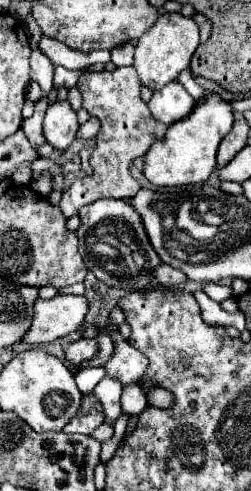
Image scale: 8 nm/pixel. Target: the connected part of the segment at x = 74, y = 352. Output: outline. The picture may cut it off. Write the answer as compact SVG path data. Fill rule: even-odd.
M79 339L75 343L69 343L65 349L65 361L69 361L71 365L81 365L83 361L91 359L97 353L97 343L95 339Z

